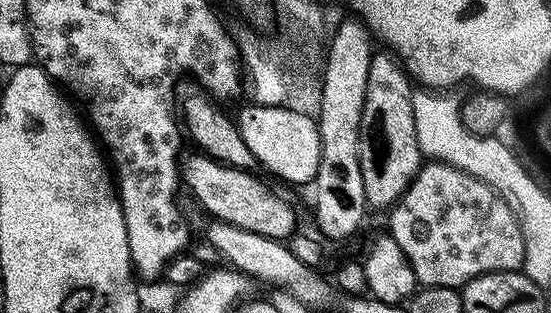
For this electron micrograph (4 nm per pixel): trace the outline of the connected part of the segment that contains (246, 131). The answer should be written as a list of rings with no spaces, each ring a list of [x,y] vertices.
[[[248,102],[233,121],[242,141],[252,151],[256,165],[263,166],[264,173],[272,172],[287,184],[310,185],[319,169],[319,125],[314,115],[306,116],[291,107]]]

